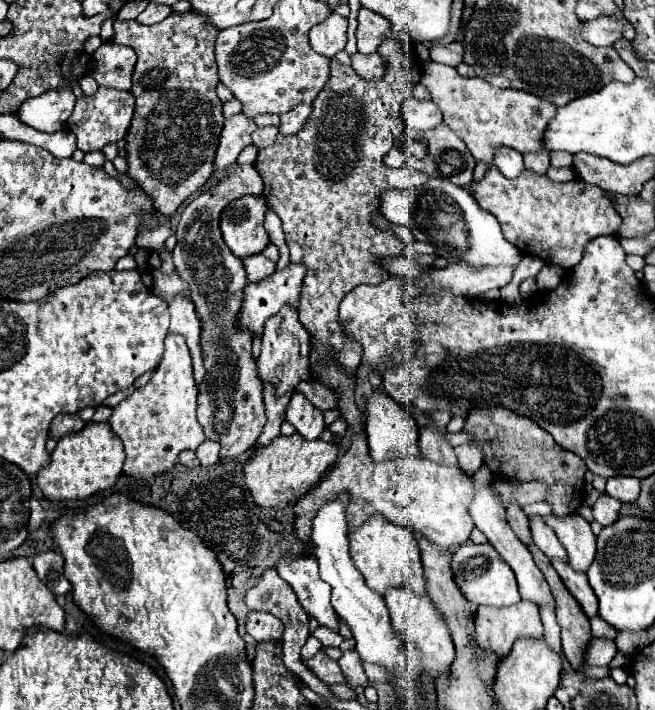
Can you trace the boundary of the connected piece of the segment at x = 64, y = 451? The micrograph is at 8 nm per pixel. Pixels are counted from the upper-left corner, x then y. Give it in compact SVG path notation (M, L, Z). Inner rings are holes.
M88 423L82 431L66 435L58 441L56 449L50 453L50 463L38 473L38 485L46 499L86 499L96 491L112 487L124 465L124 447L118 435L110 431L108 423Z

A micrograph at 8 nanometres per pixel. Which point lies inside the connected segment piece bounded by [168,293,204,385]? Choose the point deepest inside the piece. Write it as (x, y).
(182, 317)

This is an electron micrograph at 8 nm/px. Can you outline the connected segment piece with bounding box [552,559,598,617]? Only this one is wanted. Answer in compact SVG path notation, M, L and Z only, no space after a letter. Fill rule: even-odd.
M552 559L552 567L558 571L560 579L568 587L568 591L578 599L580 607L588 617L594 617L598 613L598 597L594 595L588 577L582 571L574 571L570 563L562 563L560 559Z

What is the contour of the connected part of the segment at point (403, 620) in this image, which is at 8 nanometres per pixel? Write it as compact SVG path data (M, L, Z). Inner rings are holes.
M390 587L390 591L386 591L386 595L384 595L384 603L388 607L388 613L390 613L390 621L392 621L394 631L398 631L416 649L420 649L422 663L430 671L434 671L436 675L438 673L446 673L450 669L452 661L454 661L454 643L450 639L450 629L446 625L446 619L436 609L436 605L432 603L432 599L414 595L406 587Z

